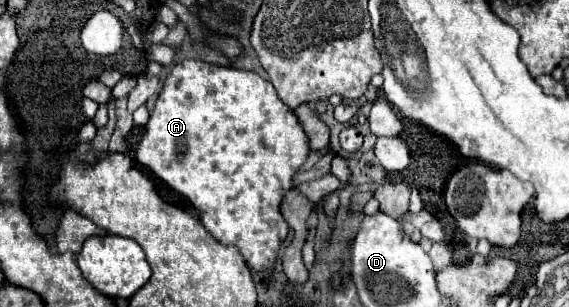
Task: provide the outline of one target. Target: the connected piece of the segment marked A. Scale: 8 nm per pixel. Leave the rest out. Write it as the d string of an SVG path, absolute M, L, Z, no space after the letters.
M182 60L170 70L162 84L162 92L136 148L136 160L150 168L172 190L182 192L196 208L204 228L218 242L238 246L248 266L266 278L288 234L288 224L280 214L280 202L292 188L292 178L308 158L308 152L308 138L298 118L282 104L274 86L262 76L200 60Z

